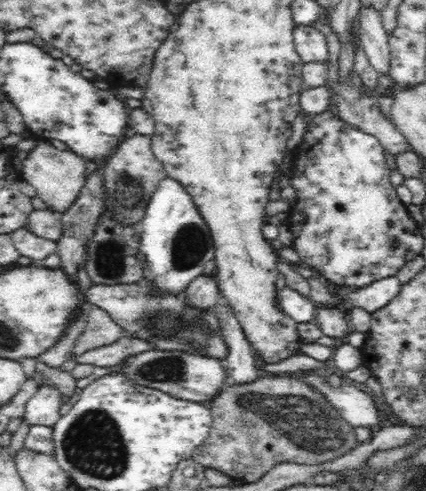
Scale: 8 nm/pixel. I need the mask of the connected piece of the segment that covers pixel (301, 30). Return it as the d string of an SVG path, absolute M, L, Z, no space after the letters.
M311 25L294 27L294 44L303 63L331 63L325 36Z

